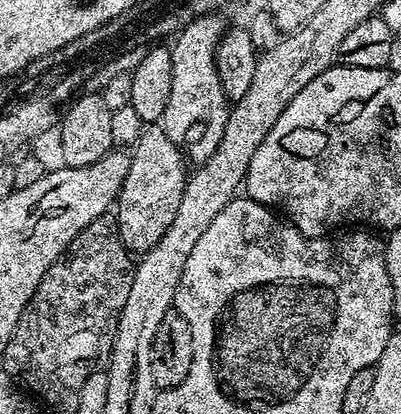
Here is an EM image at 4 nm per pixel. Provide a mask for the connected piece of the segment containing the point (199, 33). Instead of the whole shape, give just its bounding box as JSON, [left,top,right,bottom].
[162,16,229,164]

